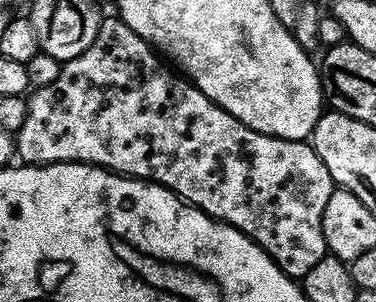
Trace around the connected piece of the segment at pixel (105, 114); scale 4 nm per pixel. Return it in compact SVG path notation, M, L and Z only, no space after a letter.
M112 16L104 17L99 23L99 31L81 56L71 58L63 63L61 76L53 80L53 84L40 86L27 98L27 115L25 124L17 132L17 154L24 163L46 164L48 162L84 162L90 166L102 166L105 170L113 170L116 174L125 174L128 178L141 178L149 182L156 182L169 188L183 201L196 206L217 222L228 222L237 228L246 238L252 238L266 254L283 269L283 273L292 279L302 279L327 254L327 245L323 239L323 213L325 204L329 204L329 196L333 183L329 176L329 168L321 164L321 156L306 141L291 142L288 138L274 138L271 134L260 134L259 131L246 126L237 120L225 108L221 108L209 96L202 94L186 77L180 76L170 65L162 66L159 63L160 55L153 49L151 43L146 42L133 28L123 23L122 18Z

